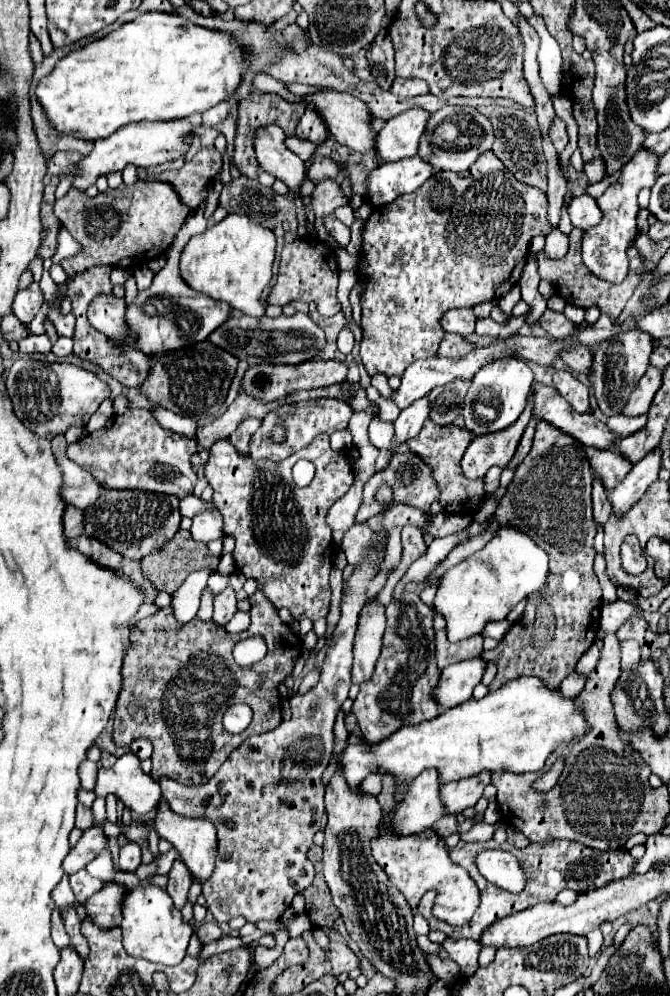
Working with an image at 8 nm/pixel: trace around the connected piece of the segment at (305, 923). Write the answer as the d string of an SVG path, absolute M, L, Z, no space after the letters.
M306 912L296 916L288 924L288 931L290 937L302 936L308 930L311 930L313 925L309 920Z

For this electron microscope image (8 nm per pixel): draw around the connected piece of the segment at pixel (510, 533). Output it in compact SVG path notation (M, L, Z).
M501 528L483 550L449 568L439 578L433 610L447 622L447 638L459 642L481 634L487 622L505 620L521 600L545 584L547 568L547 554L527 534L515 528Z

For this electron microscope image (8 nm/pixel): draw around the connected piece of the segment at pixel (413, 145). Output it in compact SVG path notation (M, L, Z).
M421 108L407 110L391 118L377 134L377 156L383 162L397 162L417 154L417 144L425 132L429 114Z

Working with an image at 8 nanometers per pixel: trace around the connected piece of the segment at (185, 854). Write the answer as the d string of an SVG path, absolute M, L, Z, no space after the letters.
M162 795L157 806L157 816L155 816L155 820L151 820L151 824L161 838L171 842L173 848L179 850L181 860L187 864L189 872L193 874L193 880L203 884L213 874L215 856L217 856L217 834L215 834L215 826L209 820L195 820L195 818L177 816Z

